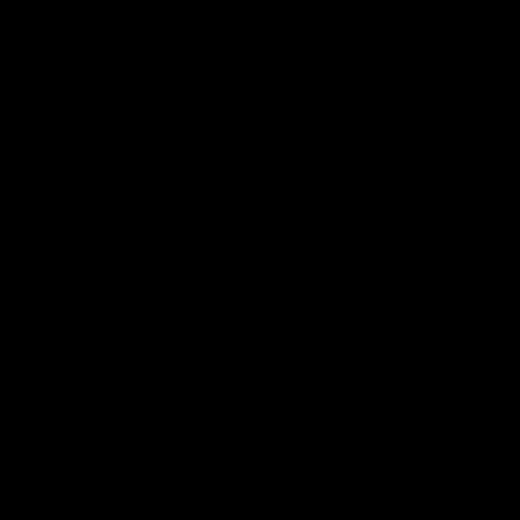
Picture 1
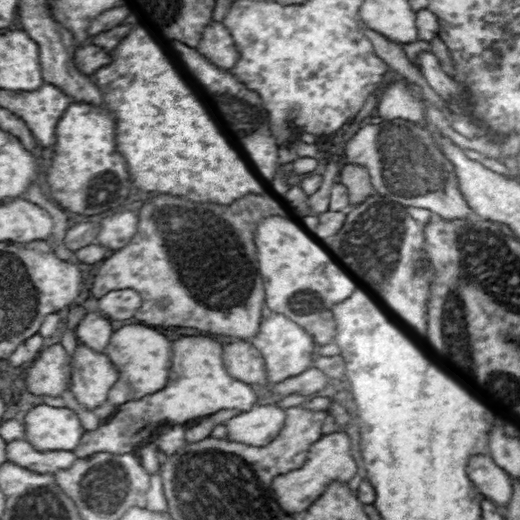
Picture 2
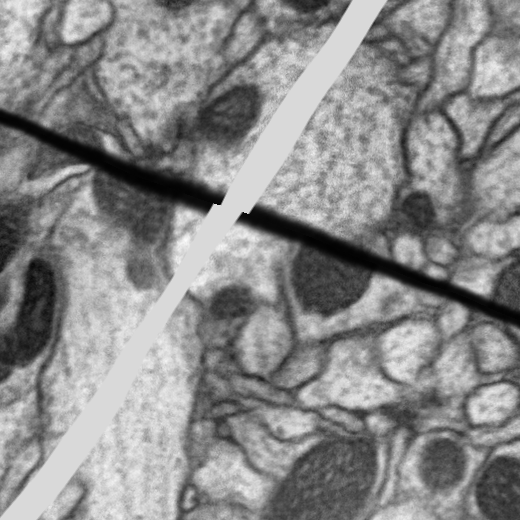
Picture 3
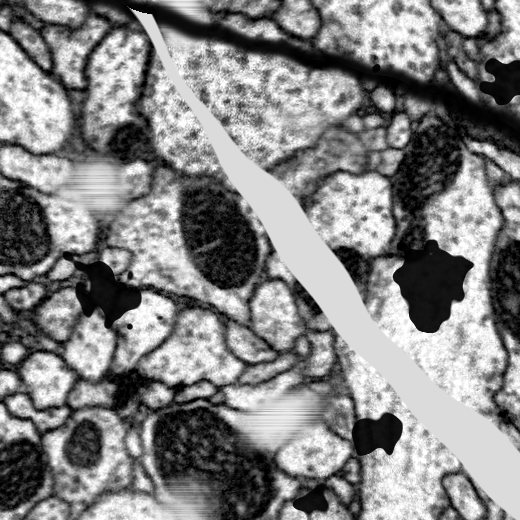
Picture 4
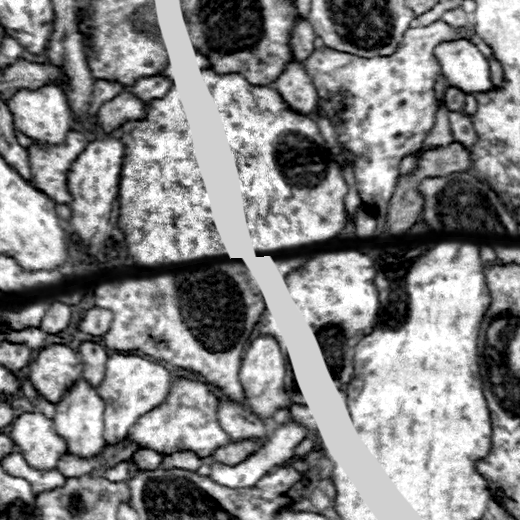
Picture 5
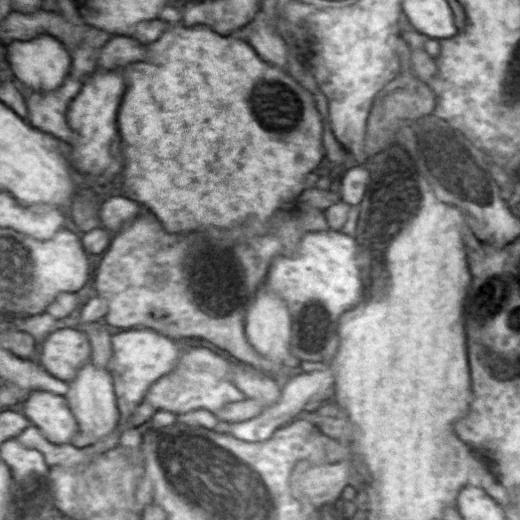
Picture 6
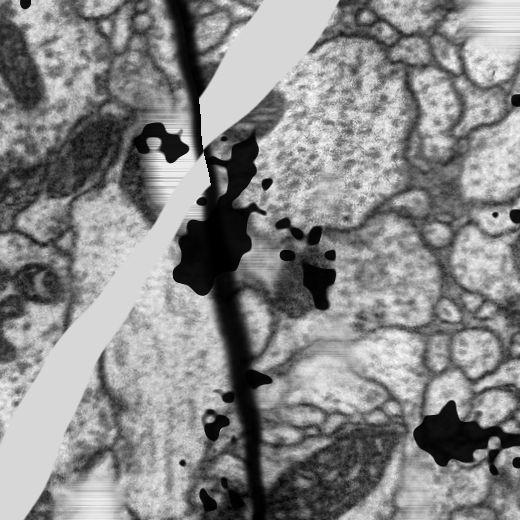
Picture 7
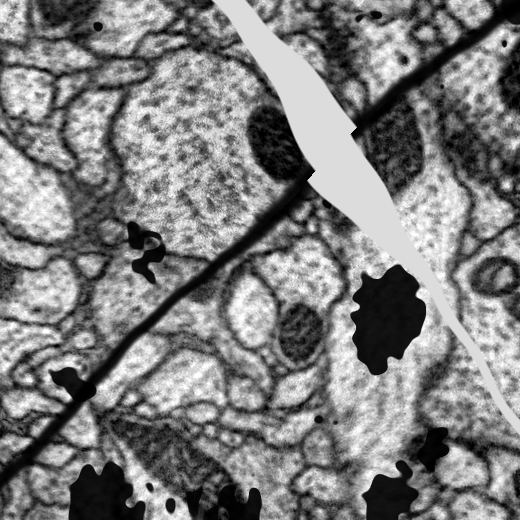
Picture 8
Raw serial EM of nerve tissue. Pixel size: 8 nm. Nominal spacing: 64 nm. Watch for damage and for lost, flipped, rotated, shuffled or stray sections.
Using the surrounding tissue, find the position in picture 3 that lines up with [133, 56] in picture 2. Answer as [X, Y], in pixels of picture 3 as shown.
[386, 75]

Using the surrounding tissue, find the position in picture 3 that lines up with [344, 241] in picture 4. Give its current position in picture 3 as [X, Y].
[229, 284]

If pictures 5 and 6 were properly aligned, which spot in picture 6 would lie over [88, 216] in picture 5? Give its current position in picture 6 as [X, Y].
[86, 150]

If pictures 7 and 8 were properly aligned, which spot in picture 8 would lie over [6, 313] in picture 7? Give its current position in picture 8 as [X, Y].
[518, 311]

